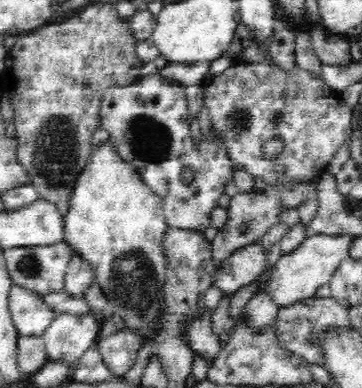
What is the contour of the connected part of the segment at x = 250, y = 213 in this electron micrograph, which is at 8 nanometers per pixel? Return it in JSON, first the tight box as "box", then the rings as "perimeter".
{"box":[209,180,317,285],"perimeter":[[[317,180],[306,186],[299,187],[269,187],[269,191],[265,193],[255,193],[250,191],[248,194],[235,195],[231,199],[231,207],[229,207],[229,219],[226,221],[224,232],[217,232],[214,240],[211,242],[211,261],[209,261],[209,278],[211,285],[216,285],[217,274],[222,270],[222,265],[229,259],[234,251],[240,250],[248,243],[257,242],[267,231],[268,228],[275,223],[275,213],[279,211],[281,205],[293,207],[301,203],[303,199],[307,199],[309,193],[315,193]]]}

